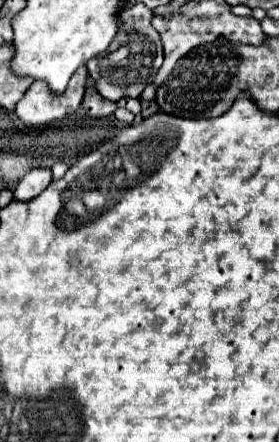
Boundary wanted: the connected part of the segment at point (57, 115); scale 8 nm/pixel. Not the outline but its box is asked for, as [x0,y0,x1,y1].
[16,65,88,125]

